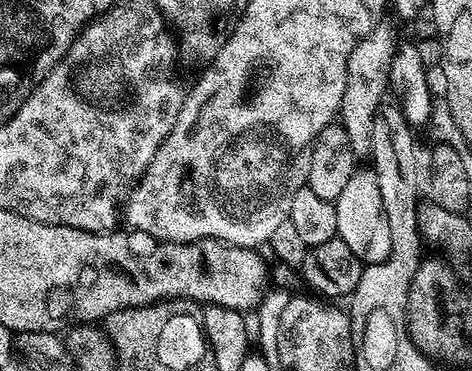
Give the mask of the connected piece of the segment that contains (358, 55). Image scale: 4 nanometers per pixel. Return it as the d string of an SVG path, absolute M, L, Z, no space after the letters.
M380 21L367 37L356 44L346 61L346 89L342 93L338 119L350 137L352 151L360 161L367 160L372 153L374 117L385 102L384 94L387 96L390 91L388 74L397 44L397 37L392 36L391 29L384 21Z

